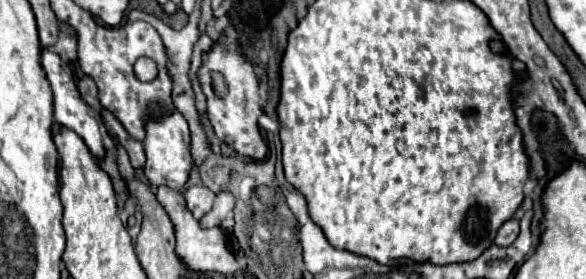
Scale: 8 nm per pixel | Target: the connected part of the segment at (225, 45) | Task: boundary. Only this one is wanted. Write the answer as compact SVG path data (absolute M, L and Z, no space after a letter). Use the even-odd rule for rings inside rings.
M229 26L219 42L205 54L203 58L203 66L199 70L199 80L203 84L203 92L207 96L207 116L209 122L217 134L217 138L221 142L225 142L227 146L231 146L237 154L247 156L255 162L265 160L267 154L267 144L261 138L259 126L257 126L257 118L263 114L261 106L259 106L259 86L257 86L257 76L253 72L253 66L247 62L247 58L243 56L239 44L237 44L239 32L237 28ZM213 72L219 72L225 80L227 86L227 94L225 96L217 96L213 90Z

